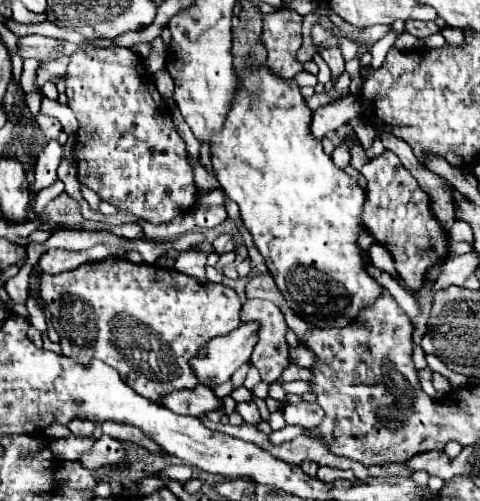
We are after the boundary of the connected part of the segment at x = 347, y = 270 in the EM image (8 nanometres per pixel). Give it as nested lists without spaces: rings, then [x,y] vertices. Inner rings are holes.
[[[253,68],[245,80],[239,78],[233,108],[223,130],[213,138],[211,158],[221,188],[241,210],[241,220],[281,290],[287,306],[311,328],[345,328],[365,306],[373,304],[383,286],[367,272],[367,260],[357,240],[363,232],[363,208],[367,192],[323,152],[321,142],[309,134],[311,110],[299,86],[279,80],[267,68]]]

